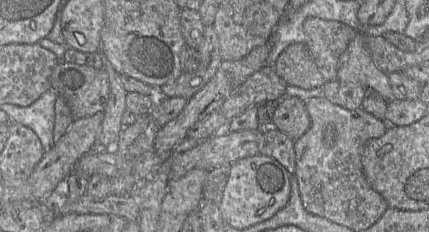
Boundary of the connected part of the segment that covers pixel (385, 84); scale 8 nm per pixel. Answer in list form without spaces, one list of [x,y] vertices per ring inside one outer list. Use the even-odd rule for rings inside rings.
[[[357,33],[341,56],[337,72],[337,81],[372,88],[389,103],[395,100],[388,74],[380,70],[373,62],[367,44],[366,35]]]

